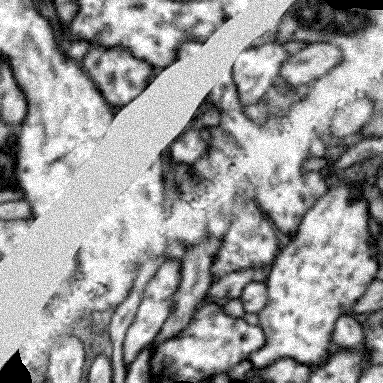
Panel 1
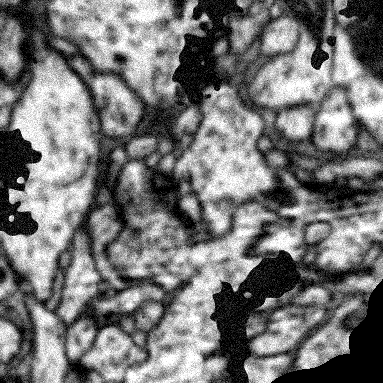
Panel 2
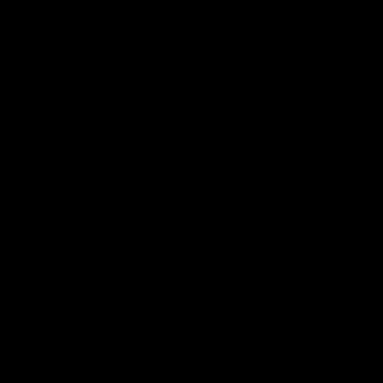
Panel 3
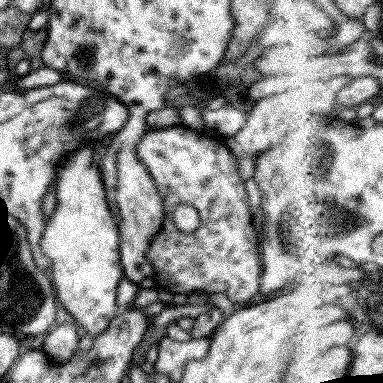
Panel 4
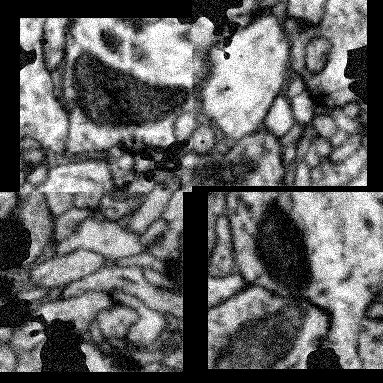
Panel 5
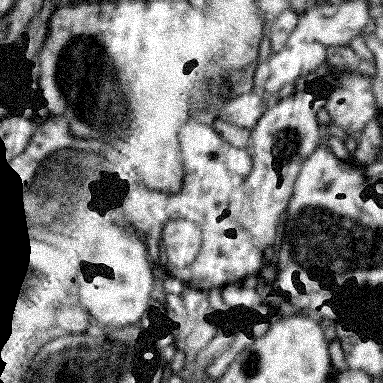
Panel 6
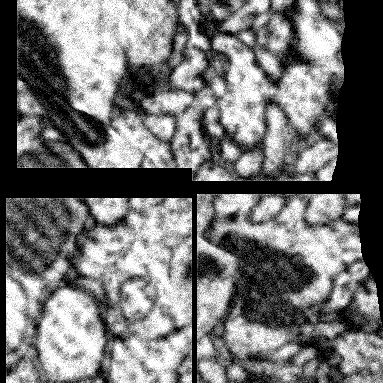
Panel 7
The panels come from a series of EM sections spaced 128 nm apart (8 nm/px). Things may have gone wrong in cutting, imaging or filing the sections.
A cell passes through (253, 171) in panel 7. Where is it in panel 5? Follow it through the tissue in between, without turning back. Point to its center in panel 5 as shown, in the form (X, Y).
(151, 323)

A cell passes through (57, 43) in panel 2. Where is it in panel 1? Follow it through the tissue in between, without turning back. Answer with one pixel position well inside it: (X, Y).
(78, 50)

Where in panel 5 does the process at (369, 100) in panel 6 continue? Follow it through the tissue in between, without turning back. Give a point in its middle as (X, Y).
(114, 323)

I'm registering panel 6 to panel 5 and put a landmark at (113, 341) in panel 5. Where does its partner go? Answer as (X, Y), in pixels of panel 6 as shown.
(348, 138)

